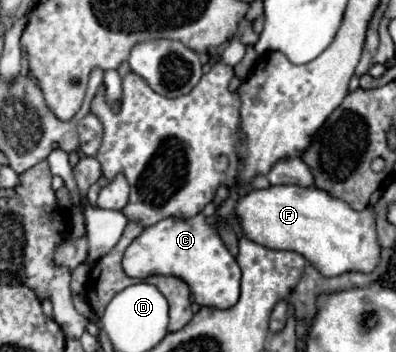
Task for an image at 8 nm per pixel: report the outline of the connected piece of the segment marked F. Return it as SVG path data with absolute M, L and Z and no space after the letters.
M270 185L268 189L252 189L236 201L234 215L250 241L270 249L296 251L326 277L348 271L370 273L380 261L372 207L366 207L364 211L348 209L344 201L320 193L316 187Z

